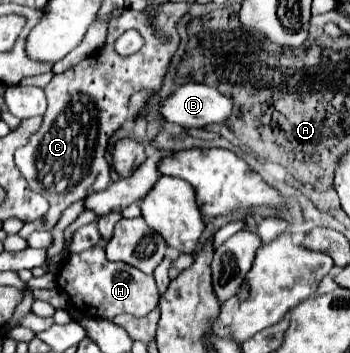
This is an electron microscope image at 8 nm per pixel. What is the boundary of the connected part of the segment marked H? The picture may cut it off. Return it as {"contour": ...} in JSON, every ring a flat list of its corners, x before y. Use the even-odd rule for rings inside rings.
{"contour":[[96,245,82,253,70,253,56,275,56,283,66,291,74,307,86,309,80,311,82,315,102,317,102,319,114,319,120,313,144,317,158,305,160,297,152,275,146,275,122,261,108,261,102,245]]}

